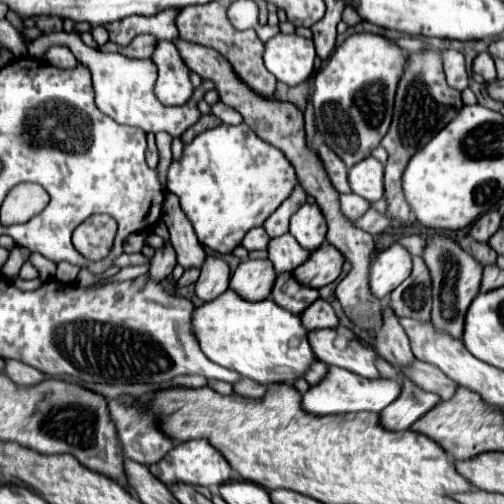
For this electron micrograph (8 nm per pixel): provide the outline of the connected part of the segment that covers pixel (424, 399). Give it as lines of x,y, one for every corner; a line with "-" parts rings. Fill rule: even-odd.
406,377
402,379
402,395
380,413
382,427
390,431
406,431
416,419
420,419
426,411
440,403
440,397
434,393
426,393
410,383

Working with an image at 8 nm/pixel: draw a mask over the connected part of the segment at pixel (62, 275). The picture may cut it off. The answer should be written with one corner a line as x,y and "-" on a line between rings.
60,261
58,263
58,271
56,271
56,279
62,281
62,283
74,283
78,271
80,271
78,265
72,265
68,261

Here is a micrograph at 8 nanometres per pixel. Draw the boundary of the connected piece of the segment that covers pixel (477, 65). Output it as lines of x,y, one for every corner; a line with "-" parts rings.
484,51
484,53
478,53
472,61
472,71
474,73
480,73
486,81
492,81
496,79
496,69
494,69
494,61
492,57

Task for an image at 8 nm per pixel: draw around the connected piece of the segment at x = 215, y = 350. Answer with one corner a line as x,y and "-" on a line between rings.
226,289
218,299
212,299
210,303
202,303
200,307
194,307
194,335
198,339
198,345
202,347
202,353
208,359
212,359
214,363
226,369
234,369
238,375
248,377
260,385
292,383
294,379
304,377
308,365
316,361
310,343
306,339
306,329
302,327
298,315
278,307
272,299
264,299
258,303
244,301
232,289

